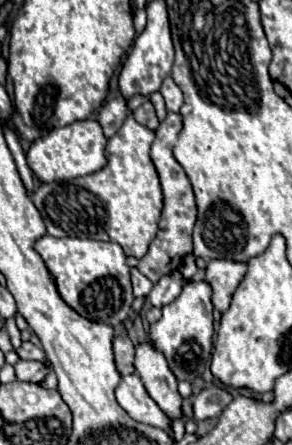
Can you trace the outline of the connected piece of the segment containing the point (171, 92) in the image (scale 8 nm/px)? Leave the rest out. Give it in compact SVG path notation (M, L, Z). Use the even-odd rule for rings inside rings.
M165 78L165 80L163 80L159 92L161 92L163 98L165 98L167 112L179 112L179 108L183 106L183 94L181 94L181 90L177 88L177 84L175 84L171 78Z

